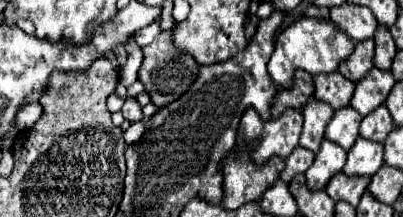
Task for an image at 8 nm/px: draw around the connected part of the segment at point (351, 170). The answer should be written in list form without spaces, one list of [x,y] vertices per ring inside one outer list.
[[[357,138],[347,152],[343,172],[349,176],[373,176],[383,166],[383,144]]]

